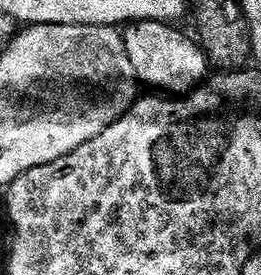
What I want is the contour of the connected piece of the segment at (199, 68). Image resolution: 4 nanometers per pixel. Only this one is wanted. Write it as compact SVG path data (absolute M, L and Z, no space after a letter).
M137 22L122 31L123 43L127 49L131 71L140 83L143 81L145 85L155 89L152 91L162 92L167 96L186 96L208 77L209 63L203 47L197 44L196 39L186 38L181 31L175 29L179 28L165 22Z

